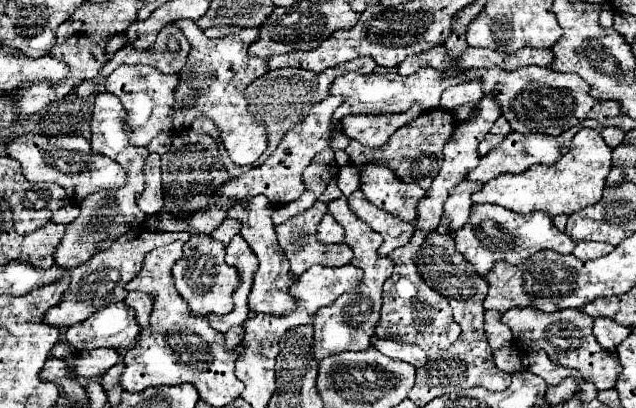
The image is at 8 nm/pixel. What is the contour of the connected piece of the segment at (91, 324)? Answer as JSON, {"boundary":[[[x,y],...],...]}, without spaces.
{"boundary":[[[118,301],[94,311],[86,321],[82,321],[82,325],[68,327],[64,337],[76,351],[86,351],[98,347],[128,347],[138,333],[140,325],[134,309],[124,301]]]}

